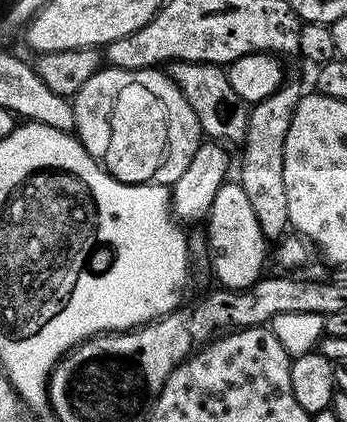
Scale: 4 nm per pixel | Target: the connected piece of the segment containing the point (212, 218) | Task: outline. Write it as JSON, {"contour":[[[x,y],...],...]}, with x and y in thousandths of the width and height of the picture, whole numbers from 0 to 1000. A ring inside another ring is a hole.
{"contour":[[[657,431],[625,450],[625,469],[614,469],[608,502],[591,524],[591,588],[602,607],[608,597],[608,635],[646,685],[715,682],[761,652],[769,616],[775,626],[775,573],[764,555],[752,555],[741,507],[729,507],[718,467],[686,431]]]}

